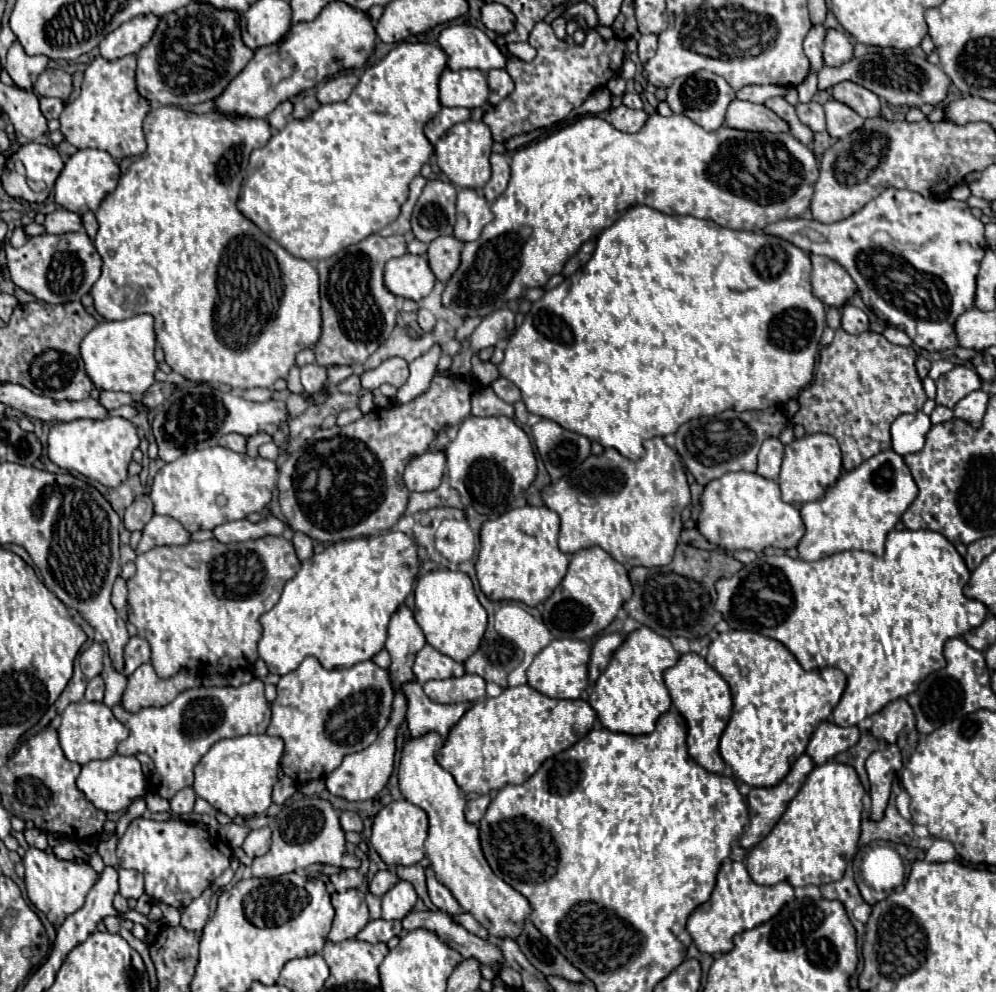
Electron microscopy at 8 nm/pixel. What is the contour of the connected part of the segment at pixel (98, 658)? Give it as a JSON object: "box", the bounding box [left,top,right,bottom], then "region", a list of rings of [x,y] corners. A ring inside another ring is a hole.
{"box":[79,641,103,679],"region":[[[95,641],[89,649],[85,649],[79,657],[81,671],[85,673],[87,679],[93,679],[103,673],[103,647],[99,641]]]}

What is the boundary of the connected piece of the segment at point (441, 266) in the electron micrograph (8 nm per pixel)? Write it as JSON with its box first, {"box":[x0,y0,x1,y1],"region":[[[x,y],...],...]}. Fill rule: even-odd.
{"box":[429,235,463,281],"region":[[[441,235],[429,243],[429,267],[439,281],[447,281],[451,273],[459,267],[459,253],[463,249],[463,241],[453,235]]]}

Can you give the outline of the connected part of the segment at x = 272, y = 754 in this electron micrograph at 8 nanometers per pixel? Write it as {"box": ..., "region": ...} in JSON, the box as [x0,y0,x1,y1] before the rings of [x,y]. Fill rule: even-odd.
{"box":[195,735,283,817],"region":[[[243,735],[237,739],[223,739],[219,743],[215,743],[209,753],[197,763],[195,767],[195,793],[199,797],[203,797],[207,803],[213,805],[213,809],[229,815],[229,817],[255,817],[267,811],[267,807],[271,805],[271,791],[273,785],[279,779],[279,763],[281,763],[281,755],[283,755],[283,739],[281,737],[271,737],[271,735]]]}

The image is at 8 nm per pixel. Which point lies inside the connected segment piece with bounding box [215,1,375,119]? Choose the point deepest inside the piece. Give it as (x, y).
(339, 39)

